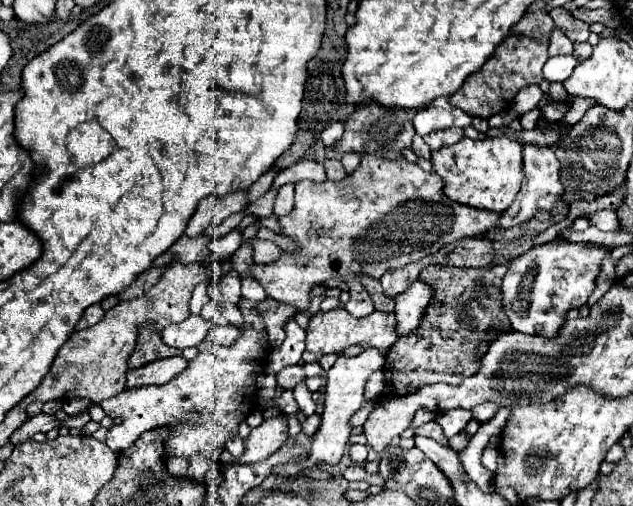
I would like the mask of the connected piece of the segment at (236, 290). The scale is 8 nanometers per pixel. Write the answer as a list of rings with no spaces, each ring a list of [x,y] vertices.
[[[231,273],[209,285],[209,297],[219,303],[237,303],[241,299],[241,279]]]

